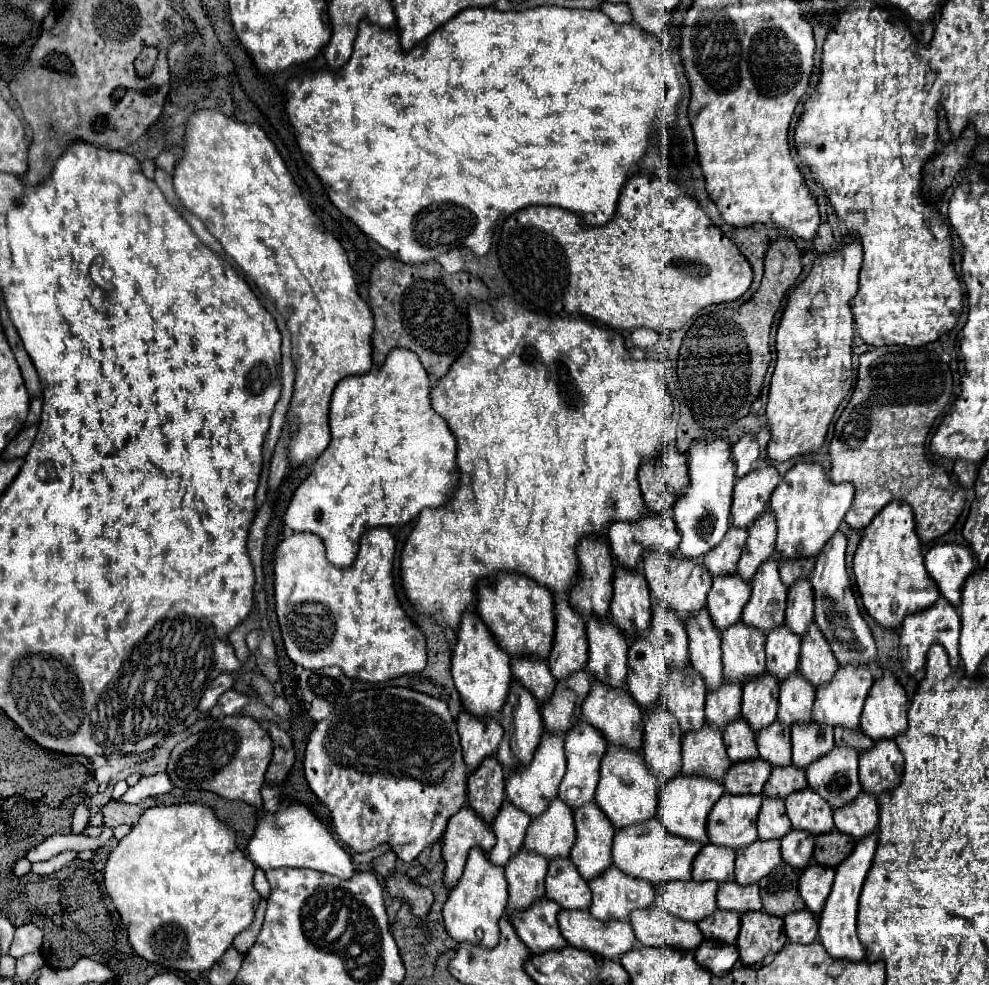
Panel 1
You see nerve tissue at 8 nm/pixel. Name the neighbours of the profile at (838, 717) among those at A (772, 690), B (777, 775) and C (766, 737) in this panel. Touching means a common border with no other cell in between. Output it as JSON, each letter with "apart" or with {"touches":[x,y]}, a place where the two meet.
{"A":"apart","B":"apart","C":"apart"}

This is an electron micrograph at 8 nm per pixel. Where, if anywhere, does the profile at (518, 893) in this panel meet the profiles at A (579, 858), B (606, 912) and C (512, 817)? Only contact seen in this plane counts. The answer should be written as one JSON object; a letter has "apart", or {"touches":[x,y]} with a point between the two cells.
{"A":"apart","B":"apart","C":{"touches":[513,856]}}

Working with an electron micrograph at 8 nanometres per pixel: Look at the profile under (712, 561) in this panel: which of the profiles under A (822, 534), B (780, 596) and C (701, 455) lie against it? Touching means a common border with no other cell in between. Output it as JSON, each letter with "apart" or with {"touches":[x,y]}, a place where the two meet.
{"A":"apart","B":"apart","C":{"touches":[718,542]}}

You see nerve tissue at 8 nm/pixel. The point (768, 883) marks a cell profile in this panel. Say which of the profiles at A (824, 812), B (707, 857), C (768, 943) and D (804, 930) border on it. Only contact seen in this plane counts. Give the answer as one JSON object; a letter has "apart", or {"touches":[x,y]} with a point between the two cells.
{"A":"apart","B":"apart","C":{"touches":[772,914]},"D":{"touches":[794,911]}}

